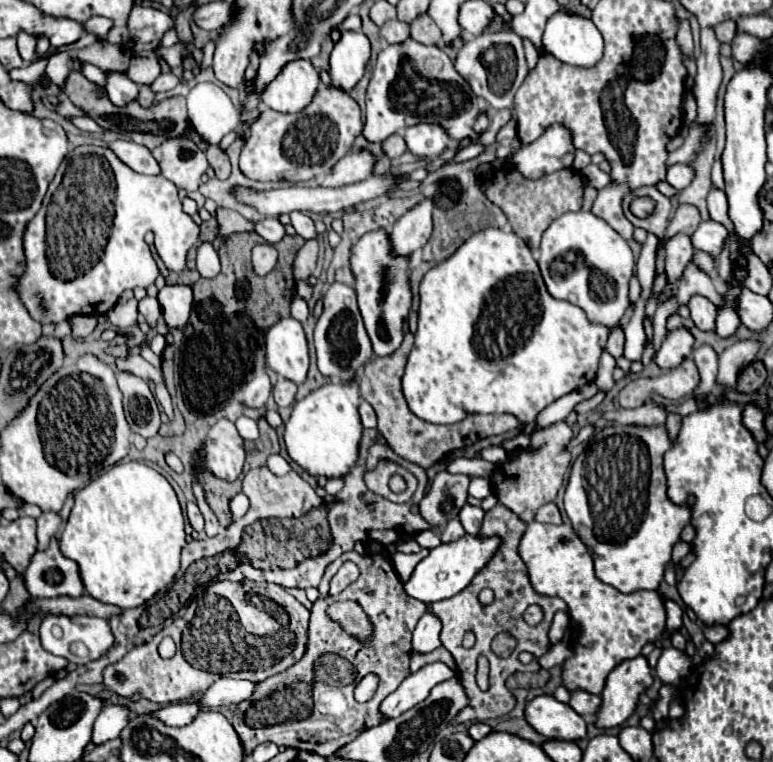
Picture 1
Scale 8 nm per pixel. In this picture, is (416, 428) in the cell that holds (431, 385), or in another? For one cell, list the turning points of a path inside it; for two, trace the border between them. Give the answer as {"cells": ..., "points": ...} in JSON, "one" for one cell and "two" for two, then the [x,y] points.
{"cells":"two","points":[[414,334],[414,347],[412,347],[409,354],[402,379],[402,391],[413,414],[431,424],[451,425],[462,422],[472,415],[506,413]]}

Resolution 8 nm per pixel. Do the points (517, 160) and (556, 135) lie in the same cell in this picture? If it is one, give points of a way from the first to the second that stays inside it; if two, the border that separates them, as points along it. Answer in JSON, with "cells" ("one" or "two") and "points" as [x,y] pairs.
{"cells":"one","points":[[540,148]]}

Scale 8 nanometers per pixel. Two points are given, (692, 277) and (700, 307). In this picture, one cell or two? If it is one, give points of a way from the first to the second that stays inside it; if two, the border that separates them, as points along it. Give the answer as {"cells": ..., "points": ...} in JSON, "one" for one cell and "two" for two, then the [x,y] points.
{"cells":"two","points":[[688,307],[689,300],[693,296],[701,295],[708,298],[718,309]]}

